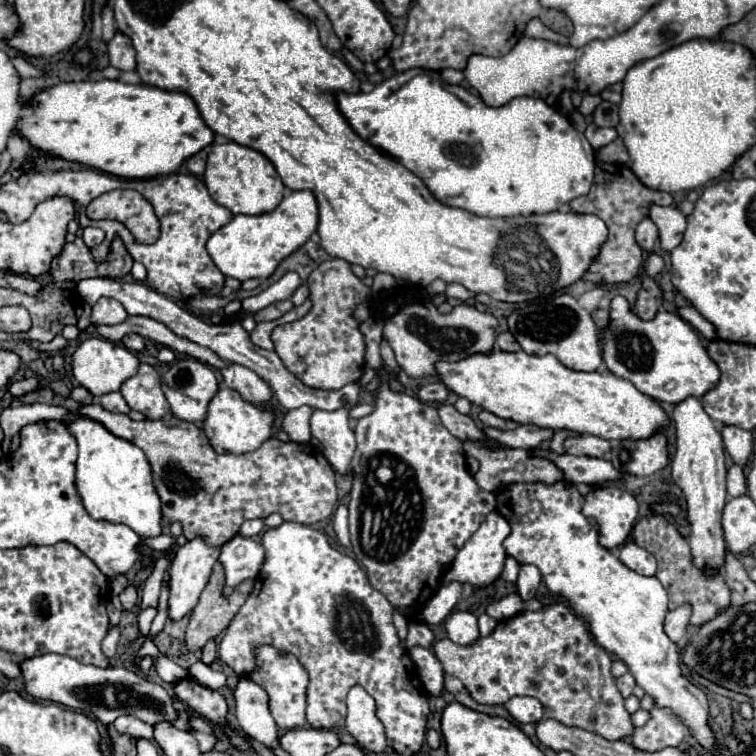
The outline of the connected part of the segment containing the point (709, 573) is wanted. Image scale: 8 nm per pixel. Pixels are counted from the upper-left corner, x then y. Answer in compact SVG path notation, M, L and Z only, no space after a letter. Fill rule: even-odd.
M643 516L633 526L633 540L649 550L657 560L657 578L669 592L669 610L679 608L681 604L691 606L691 624L701 626L709 620L713 620L719 610L727 608L731 602L731 592L723 580L723 574L719 570L703 570L693 564L693 556L689 550L687 540L679 534L675 524L671 524L665 516Z

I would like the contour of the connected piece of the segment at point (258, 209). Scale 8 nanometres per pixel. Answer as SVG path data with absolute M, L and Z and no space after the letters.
M225 142L225 144L211 144L211 152L207 158L207 168L203 174L203 182L207 184L207 190L211 192L211 198L229 208L233 214L265 214L279 206L279 202L285 196L285 186L271 164L261 152L237 144L237 142Z

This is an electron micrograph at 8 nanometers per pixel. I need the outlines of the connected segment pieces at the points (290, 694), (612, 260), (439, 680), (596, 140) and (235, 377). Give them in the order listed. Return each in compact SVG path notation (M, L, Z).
M257 646L253 650L255 654L255 670L247 674L247 678L251 678L255 684L259 684L267 696L269 696L269 708L271 714L277 722L277 726L285 728L285 730L293 730L293 728L301 728L307 724L305 720L305 690L309 684L309 676L305 672L305 668L299 664L299 660L293 654L281 652L275 646Z
M597 164L595 168L595 180L587 196L579 196L571 202L573 212L581 214L595 214L601 216L601 220L609 228L609 240L603 244L599 256L591 264L589 272L601 272L603 282L609 284L619 284L619 282L629 282L637 276L641 264L643 264L643 250L635 242L635 226L647 218L647 208L649 204L661 204L661 206L671 206L673 196L669 192L659 192L653 188L647 188L637 180L637 176L621 166L621 164Z
M413 646L409 650L409 656L413 658L413 662L419 670L419 678L421 678L421 684L425 686L425 690L429 694L439 696L445 686L443 684L443 666L437 660L437 656L433 654L433 650L423 648L423 646Z
M591 122L591 124L587 126L587 130L585 130L585 136L587 136L589 144L597 150L597 148L607 146L609 142L613 142L613 140L617 138L617 130L615 130L615 128L599 128L599 126L595 126L595 124Z
M227 364L225 368L221 368L221 374L223 374L225 386L231 390L237 390L243 396L243 400L251 404L269 402L271 388L253 370L239 364Z

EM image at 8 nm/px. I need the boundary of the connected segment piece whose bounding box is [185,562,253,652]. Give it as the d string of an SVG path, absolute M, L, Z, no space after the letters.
M217 562L213 566L211 578L209 578L205 590L201 592L201 598L199 598L197 606L191 612L191 620L189 620L189 626L185 630L185 646L187 646L187 650L195 652L197 648L203 648L209 638L215 638L215 636L223 634L227 630L227 626L231 624L231 620L235 618L235 614L239 612L239 608L245 604L251 588L253 588L253 580L245 580L235 588L235 592L231 596L223 596L221 594L221 590L223 590L223 566Z

